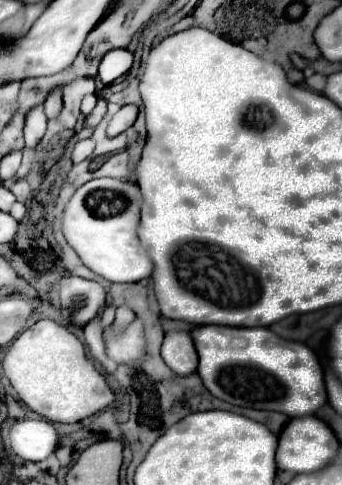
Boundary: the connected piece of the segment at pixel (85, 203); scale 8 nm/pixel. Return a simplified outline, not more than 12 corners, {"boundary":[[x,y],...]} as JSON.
{"boundary":[[89,180],[63,210],[63,236],[109,282],[153,264],[137,238],[133,182]]}

